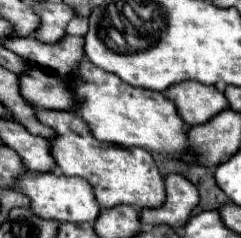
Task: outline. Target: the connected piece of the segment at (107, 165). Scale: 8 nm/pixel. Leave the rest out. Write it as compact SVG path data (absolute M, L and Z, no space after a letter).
M38 110L38 118L54 128L58 132L56 138L52 138L52 156L58 164L58 168L62 170L62 174L66 176L82 176L88 182L92 182L94 190L96 190L96 198L102 204L102 208L114 208L120 204L128 204L128 206L138 206L138 208L160 208L166 202L166 194L164 194L164 178L160 176L154 158L150 152L142 150L142 148L118 148L118 146L104 146L102 142L98 142L92 132L90 126L74 112L60 112L60 110Z

